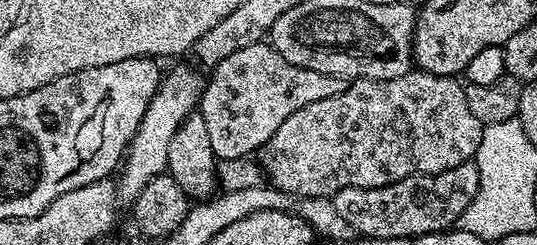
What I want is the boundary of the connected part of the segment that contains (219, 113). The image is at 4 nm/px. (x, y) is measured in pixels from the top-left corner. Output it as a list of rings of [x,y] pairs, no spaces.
[[[267,41],[250,44],[250,48],[238,48],[238,52],[230,52],[226,60],[211,67],[204,84],[204,93],[200,95],[198,112],[202,120],[206,120],[206,128],[210,135],[210,148],[214,148],[217,159],[232,162],[235,158],[244,158],[247,154],[255,155],[268,143],[268,138],[282,128],[298,108],[306,108],[306,104],[314,104],[314,100],[326,100],[326,96],[338,96],[347,88],[349,79],[338,78],[334,74],[314,72],[310,68],[298,68],[290,64],[290,60],[282,60],[278,52]]]

